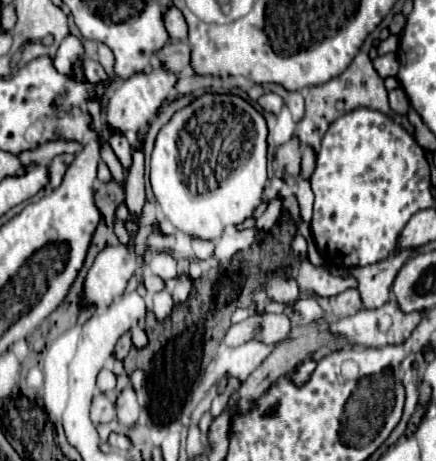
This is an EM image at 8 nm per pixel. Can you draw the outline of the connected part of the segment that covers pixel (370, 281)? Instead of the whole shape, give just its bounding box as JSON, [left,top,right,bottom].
[351,248,415,308]

